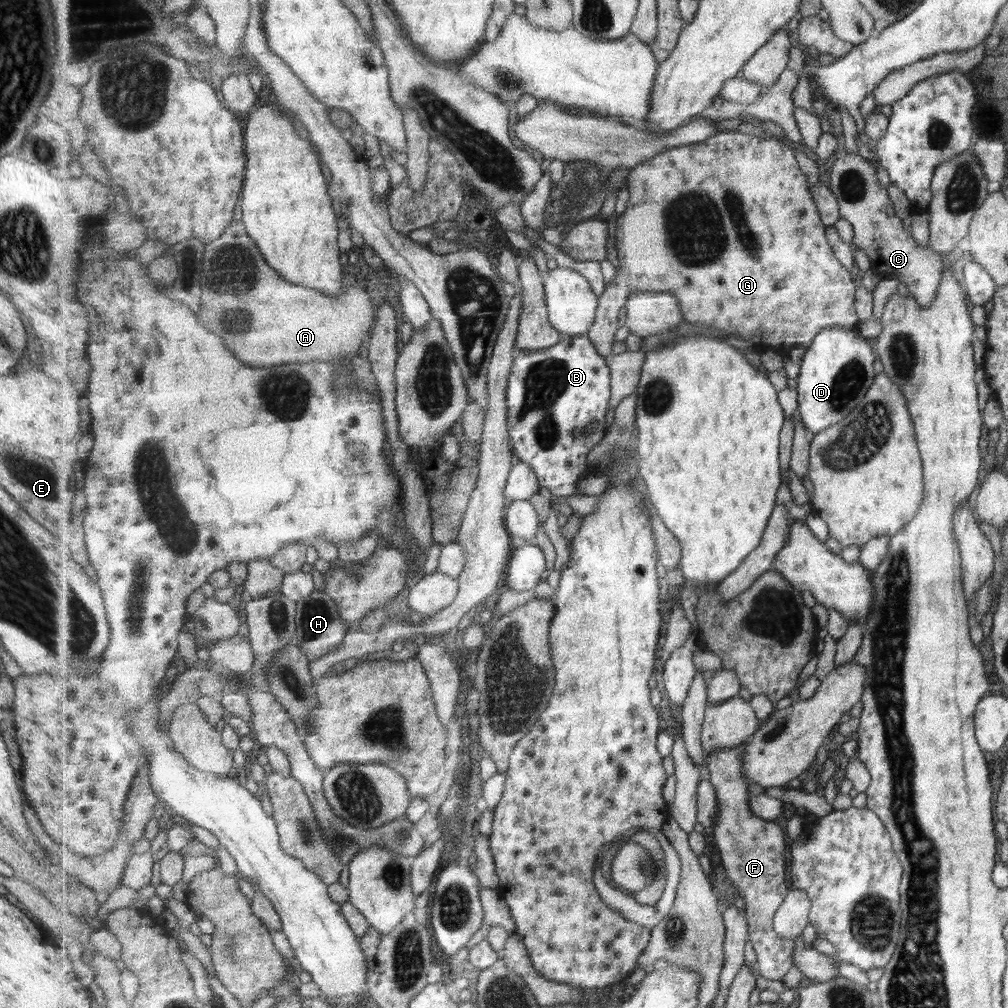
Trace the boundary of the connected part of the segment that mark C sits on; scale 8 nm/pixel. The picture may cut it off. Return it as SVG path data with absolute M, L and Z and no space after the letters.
M845 154L843 158L833 159L828 173L830 189L836 194L836 198L840 203L841 218L848 220L849 224L852 224L853 236L850 244L854 249L858 248L865 253L870 262L870 269L875 271L881 279L870 292L872 294L873 318L880 318L884 302L894 290L900 288L910 294L919 306L929 306L930 302L933 302L939 287L943 264L951 262L953 258L933 252L928 247L920 247L913 240L912 234L903 230L901 219L895 218L895 214L891 210L891 204L889 204L889 198L887 198L887 192L877 184L877 180L873 176L873 168L871 168L867 160L859 158L857 154Z

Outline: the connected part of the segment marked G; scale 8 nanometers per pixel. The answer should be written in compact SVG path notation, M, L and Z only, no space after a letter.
M727 130L705 140L705 142L697 142L663 152L631 170L627 177L630 200L626 211L617 216L616 224L615 243L618 249L620 268L617 272L617 278L606 285L605 292L599 297L600 305L596 312L596 321L587 334L599 354L606 358L611 356L613 346L615 346L615 334L619 330L616 318L621 316L621 308L626 306L629 295L635 291L655 293L669 291L679 299L684 320L695 325L698 329L704 330L709 326L719 328L731 336L751 342L753 346L756 344L771 345L771 348L782 356L799 346L806 346L808 349L823 329L831 327L851 329L860 322L854 308L853 290L855 290L855 286L849 278L850 271L836 257L832 245L828 241L828 226L825 226L819 216L820 211L815 206L815 199L809 192L807 174L801 172L793 151L793 148L789 148L782 140L777 140L775 137L761 138L751 136L751 134L741 134L735 130Z

